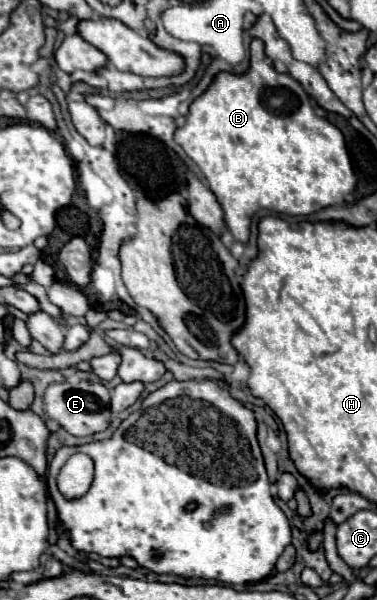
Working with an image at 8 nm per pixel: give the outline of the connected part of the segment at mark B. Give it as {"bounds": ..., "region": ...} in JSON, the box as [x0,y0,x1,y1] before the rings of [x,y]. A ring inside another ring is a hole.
{"bounds":[175,39,357,243],"region":[[[253,39],[247,73],[217,73],[207,91],[191,103],[185,123],[175,131],[175,141],[199,165],[209,181],[209,189],[225,213],[225,225],[237,241],[247,243],[251,215],[259,209],[287,215],[309,215],[321,207],[343,203],[343,197],[355,189],[357,177],[351,169],[343,133],[329,121],[319,119],[309,103],[309,95],[301,83],[289,73],[275,71],[265,61],[261,39]]]}

